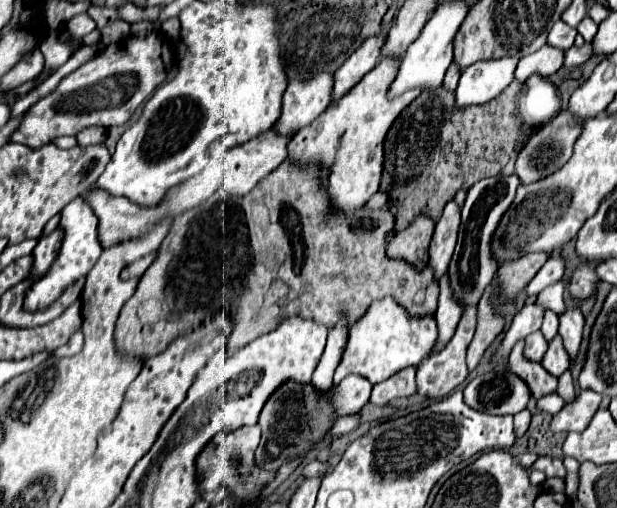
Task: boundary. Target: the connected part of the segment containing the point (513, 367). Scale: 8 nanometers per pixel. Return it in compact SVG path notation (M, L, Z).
M518 341L518 345L514 345L510 353L510 371L526 381L535 399L557 391L558 379L549 374L542 363L528 363L528 359L524 357L524 341Z

